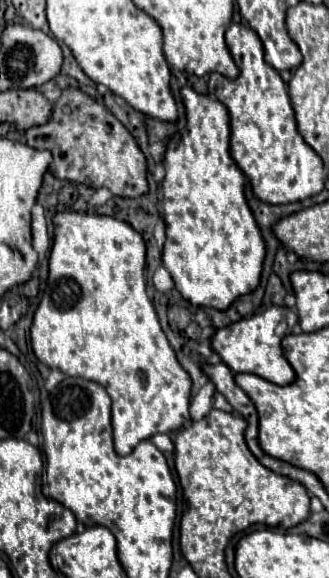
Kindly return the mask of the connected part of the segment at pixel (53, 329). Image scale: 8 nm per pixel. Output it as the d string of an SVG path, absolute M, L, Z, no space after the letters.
M59 212L53 216L55 222L55 240L49 256L49 278L47 278L47 288L43 292L43 298L39 302L39 308L35 310L33 316L33 326L31 326L31 346L35 356L47 364L49 368L57 368L65 372L67 376L79 376L85 380L93 380L101 384L107 394L111 396L111 424L113 424L113 442L115 442L115 452L125 456L129 454L141 440L151 438L157 432L169 432L175 430L183 424L183 420L189 418L189 394L191 394L191 378L189 374L181 368L181 364L175 358L175 352L171 350L157 314L153 310L151 300L145 294L145 278L143 278L143 268L145 268L145 242L139 232L135 232L129 224L113 218L113 216L99 216L99 214L81 214L81 212Z

